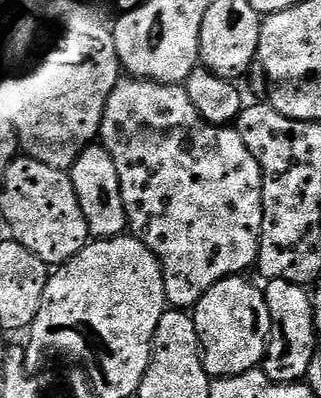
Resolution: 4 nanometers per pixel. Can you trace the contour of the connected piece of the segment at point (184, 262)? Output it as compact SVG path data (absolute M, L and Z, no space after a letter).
M121 77L108 103L108 108L104 111L104 123L100 125L100 138L102 144L110 152L110 156L114 156L114 164L118 164L118 180L122 184L122 204L126 204L128 230L131 237L142 240L142 244L146 244L146 248L150 248L150 252L154 252L154 256L160 262L169 307L182 311L195 308L198 300L202 300L202 296L210 292L214 284L218 284L223 278L243 275L248 272L244 270L253 269L256 266L256 257L260 255L260 233L264 219L264 201L262 200L264 181L258 160L254 160L250 148L246 148L242 136L238 136L238 132L231 125L215 126L207 122L198 112L198 108L194 108L194 103L184 91L183 85L166 86L161 82L146 82L142 78Z

